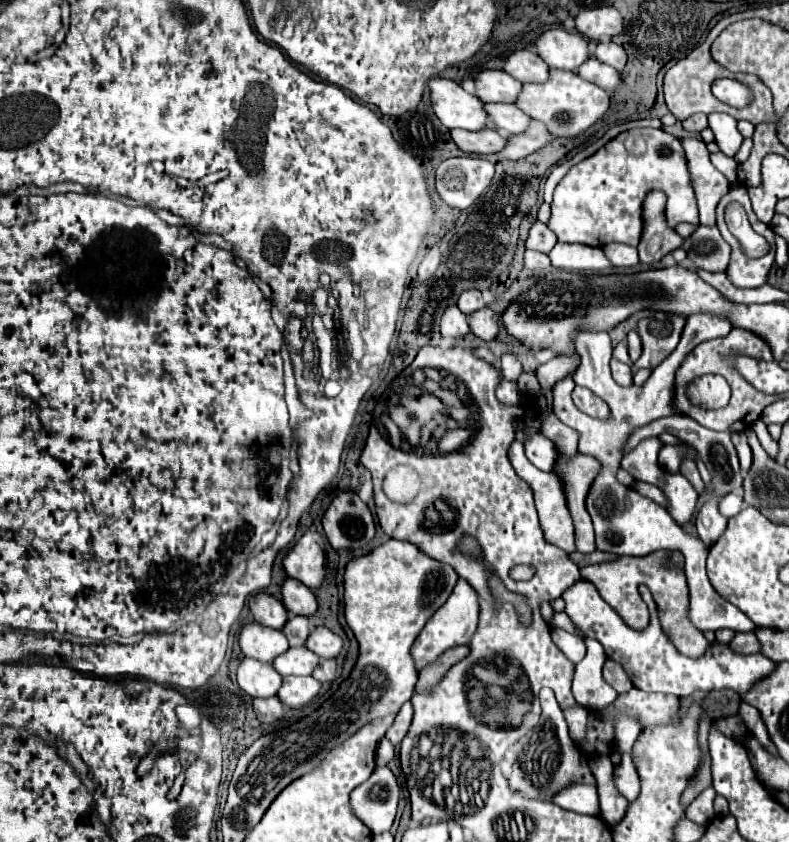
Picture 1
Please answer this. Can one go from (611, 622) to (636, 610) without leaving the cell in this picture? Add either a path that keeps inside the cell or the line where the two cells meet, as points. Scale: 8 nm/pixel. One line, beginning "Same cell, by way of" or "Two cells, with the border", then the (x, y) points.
Two cells, with the border (607, 603), (619, 613), (626, 625), (636, 630), (642, 630)

